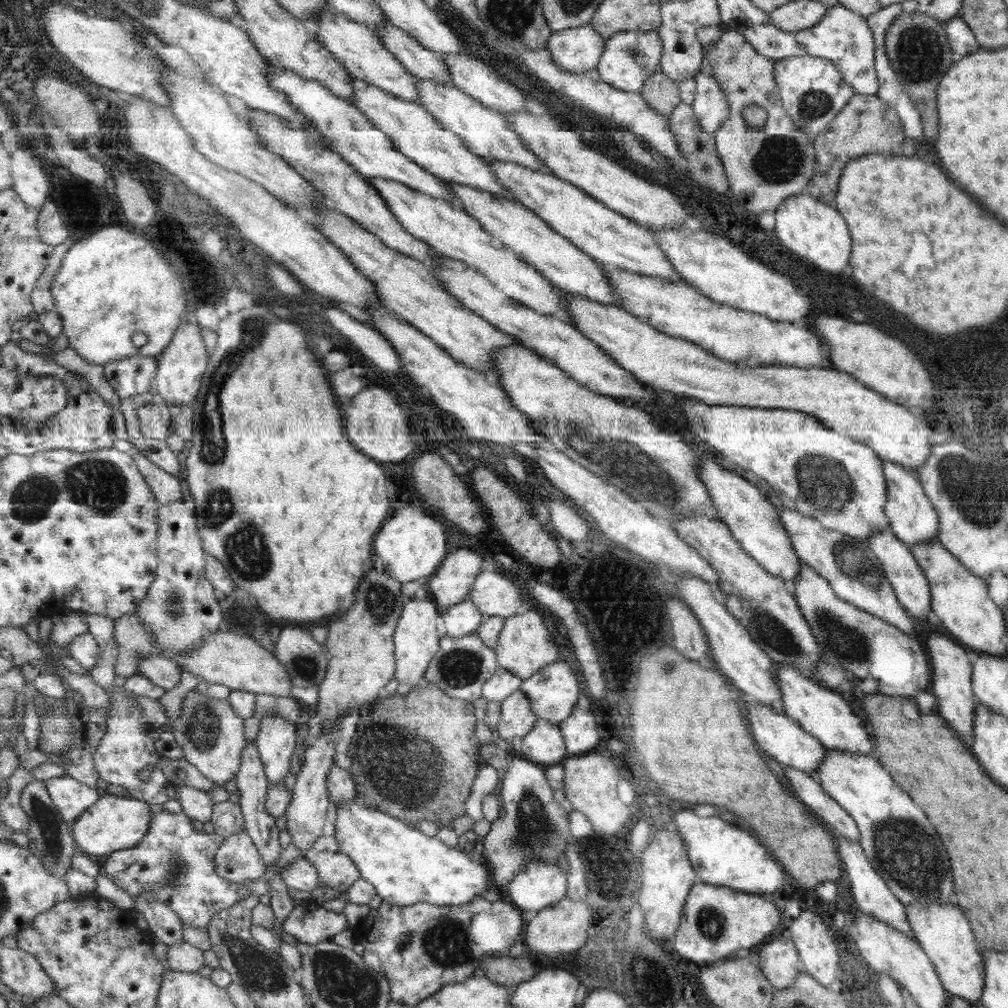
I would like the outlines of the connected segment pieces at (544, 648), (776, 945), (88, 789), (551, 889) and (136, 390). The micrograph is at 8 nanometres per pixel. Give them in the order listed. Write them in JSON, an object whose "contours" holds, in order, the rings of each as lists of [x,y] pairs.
{"contours":[[[[527,611],[511,616],[505,620],[505,628],[501,631],[498,648],[495,649],[500,666],[504,666],[512,674],[523,680],[532,678],[537,672],[560,661],[559,646],[553,642],[551,632],[545,624],[545,618],[539,612]]],[[[773,936],[757,952],[758,967],[775,989],[785,988],[803,972],[793,941]]],[[[63,776],[46,782],[51,799],[55,801],[62,818],[70,825],[79,820],[79,816],[87,812],[102,796],[102,790],[94,790],[91,786],[72,778]]],[[[533,857],[507,888],[515,906],[537,913],[557,904],[567,894],[567,873],[559,865]]],[[[134,356],[103,366],[104,376],[120,398],[152,392],[158,370],[155,357]]]]}

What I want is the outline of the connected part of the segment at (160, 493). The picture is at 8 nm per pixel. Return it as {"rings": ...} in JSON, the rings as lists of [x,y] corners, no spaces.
{"rings":[[[134,450],[132,456],[136,459],[141,474],[152,487],[153,493],[156,494],[159,505],[171,504],[183,498],[180,476],[166,472],[141,451]]]}

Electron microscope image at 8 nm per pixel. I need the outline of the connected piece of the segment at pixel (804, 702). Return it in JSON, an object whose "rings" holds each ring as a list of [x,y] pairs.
{"rings":[[[774,662],[773,668],[778,677],[777,688],[781,689],[780,708],[785,717],[792,719],[827,750],[873,755],[873,737],[867,732],[863,718],[859,718],[851,710],[847,697],[832,689],[826,689],[813,679],[804,678],[791,666]]]}

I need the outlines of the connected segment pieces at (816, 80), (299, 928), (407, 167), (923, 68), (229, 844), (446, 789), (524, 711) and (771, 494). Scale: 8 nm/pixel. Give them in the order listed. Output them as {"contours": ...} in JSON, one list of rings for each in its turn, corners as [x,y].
{"contours":[[[[807,55],[775,61],[773,80],[785,114],[793,122],[794,128],[806,134],[810,140],[814,140],[817,134],[828,128],[829,122],[854,93],[831,61]]],[[[300,902],[285,920],[283,928],[297,940],[315,945],[321,941],[332,941],[337,934],[346,932],[349,920],[343,913],[327,910],[314,903]]],[[[283,66],[269,68],[269,81],[275,89],[285,93],[299,111],[303,111],[307,117],[315,121],[317,134],[323,138],[325,145],[343,155],[365,177],[395,180],[412,187],[414,190],[432,195],[433,198],[443,199],[444,202],[462,208],[456,193],[446,181],[444,182],[436,175],[430,174],[424,166],[417,164],[400,150],[397,150],[393,139],[384,130],[379,130],[357,106],[347,102],[340,95],[333,94],[324,83],[303,78],[303,76],[295,74],[293,70],[285,70]]],[[[917,12],[899,14],[887,26],[883,45],[885,45],[885,54],[889,59],[891,69],[921,115],[922,136],[935,138],[935,134],[937,134],[935,90],[943,73],[955,58],[948,45],[942,23],[927,14]]],[[[246,830],[224,838],[221,848],[217,850],[216,861],[217,873],[221,877],[243,886],[261,878],[267,867],[260,850]]],[[[414,686],[405,695],[383,694],[363,713],[348,746],[347,755],[352,761],[349,770],[357,784],[358,802],[411,822],[412,826],[413,822],[428,819],[439,828],[449,827],[454,818],[467,814],[465,802],[479,772],[481,742],[477,738],[477,722],[472,702],[449,696],[439,686]]],[[[519,689],[508,696],[501,703],[501,707],[502,716],[497,731],[501,738],[507,742],[511,742],[517,736],[521,738],[527,736],[540,720],[536,712],[533,711],[528,694],[525,694],[523,689]]],[[[693,399],[685,400],[685,414],[689,418],[689,430],[705,440],[711,448],[721,452],[737,464],[737,469],[749,470],[768,485],[763,493],[773,506],[794,510],[801,516],[816,520],[827,530],[836,530],[847,536],[865,541],[877,532],[889,529],[885,516],[885,477],[881,471],[881,459],[868,446],[855,442],[847,435],[835,434],[813,415],[783,410],[748,406],[709,406]]]]}

